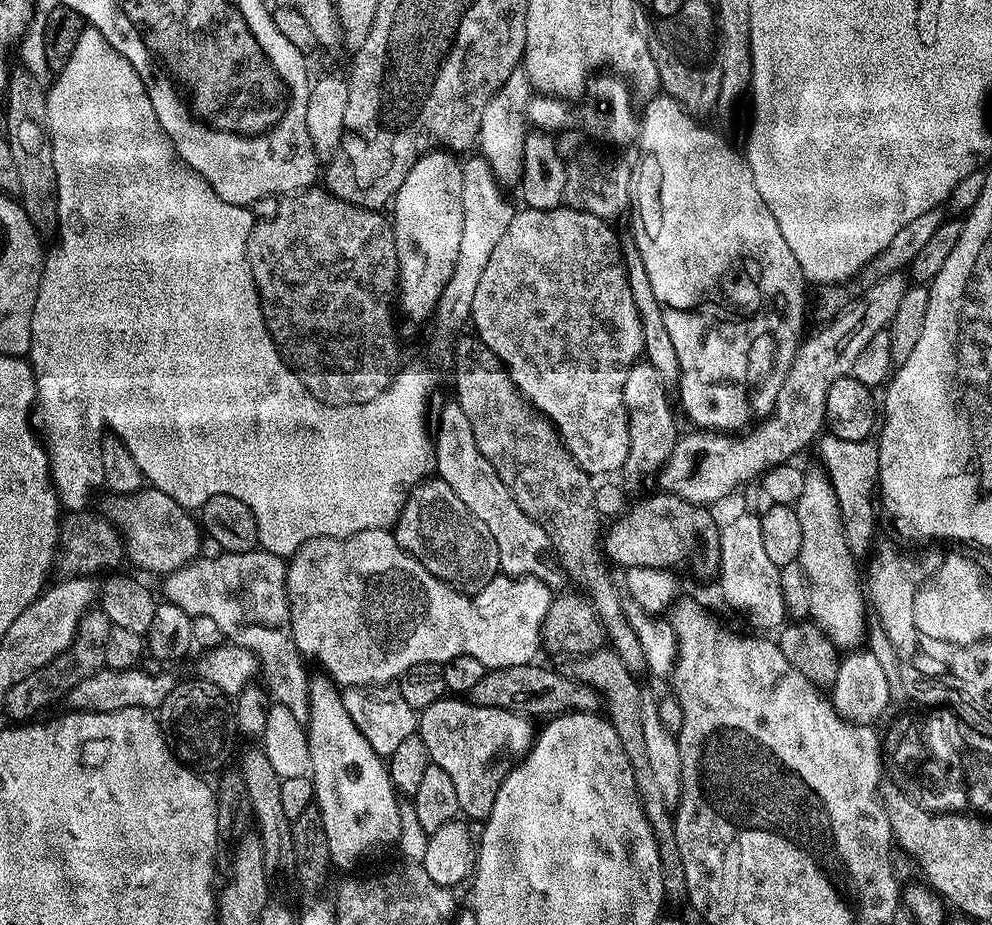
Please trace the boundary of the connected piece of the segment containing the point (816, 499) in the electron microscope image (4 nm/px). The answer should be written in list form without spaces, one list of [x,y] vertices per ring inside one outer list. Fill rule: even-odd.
[[[805,471],[802,494],[794,505],[798,523],[802,526],[799,564],[806,581],[806,612],[812,615],[809,616],[811,623],[824,632],[834,649],[856,650],[865,643],[870,627],[868,616],[864,613],[866,592],[862,587],[861,573],[860,576],[856,573],[857,557],[846,542],[838,498],[832,485],[819,471],[817,472]]]

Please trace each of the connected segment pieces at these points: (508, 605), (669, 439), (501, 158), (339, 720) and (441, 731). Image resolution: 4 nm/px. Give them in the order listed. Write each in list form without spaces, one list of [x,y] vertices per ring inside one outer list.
[[[375,528],[374,530],[362,530],[353,536],[315,536],[305,542],[301,548],[287,561],[288,573],[286,574],[286,586],[288,587],[288,603],[292,606],[292,639],[297,649],[310,648],[320,655],[320,664],[325,668],[327,675],[337,685],[364,684],[363,686],[387,685],[404,675],[410,666],[418,666],[422,662],[434,662],[444,665],[450,658],[469,656],[478,658],[486,670],[512,666],[522,666],[533,663],[537,659],[536,651],[542,648],[542,633],[544,631],[544,619],[552,606],[554,592],[547,584],[531,578],[513,578],[503,574],[495,576],[492,581],[478,592],[459,592],[449,584],[444,584],[422,562],[416,559],[403,543],[389,529]]]
[[[637,362],[626,378],[624,387],[624,405],[628,407],[628,429],[630,430],[630,450],[623,466],[625,473],[632,476],[648,476],[651,472],[659,473],[669,463],[672,454],[678,448],[676,443],[676,420],[672,417],[672,404],[668,401],[666,385],[661,373],[652,364]]]
[[[517,70],[506,78],[506,82],[490,100],[486,110],[482,110],[478,152],[492,165],[499,183],[507,186],[519,185],[522,173],[526,168],[526,145],[530,133],[530,124],[526,119],[526,109],[530,103],[530,85],[523,73]]]
[[[313,679],[308,685],[307,763],[310,765],[310,777],[315,792],[314,807],[322,814],[322,826],[326,830],[331,861],[335,867],[337,864],[340,868],[346,868],[359,856],[364,856],[383,844],[392,844],[399,838],[402,826],[401,807],[396,802],[397,793],[385,757],[379,756],[374,746],[366,742],[366,734],[362,734],[362,730],[358,730],[358,726],[350,718],[348,704],[340,697],[341,689],[331,679],[323,679]]]
[[[464,698],[439,700],[419,713],[418,734],[426,742],[429,761],[450,774],[460,811],[469,821],[487,821],[502,782],[533,746],[534,728],[532,732],[531,722],[518,713],[510,708],[487,708]]]

